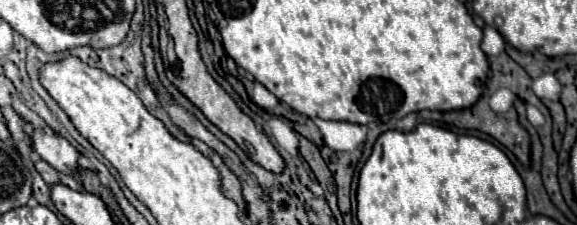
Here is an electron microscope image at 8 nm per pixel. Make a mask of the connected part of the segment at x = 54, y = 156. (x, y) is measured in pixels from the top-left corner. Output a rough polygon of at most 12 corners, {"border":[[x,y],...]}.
{"border":[[32,131],[32,151],[72,175],[78,151],[60,135]]}

